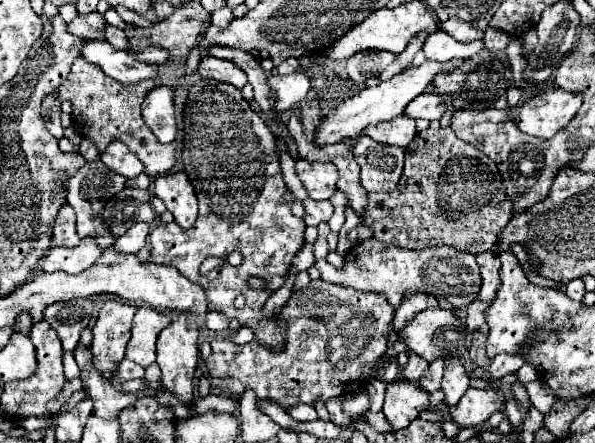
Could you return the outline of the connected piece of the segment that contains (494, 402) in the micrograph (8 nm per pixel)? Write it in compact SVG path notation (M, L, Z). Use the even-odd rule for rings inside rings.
M469 388L457 406L449 408L453 420L465 426L477 426L489 420L491 414L505 410L503 390L491 388Z

